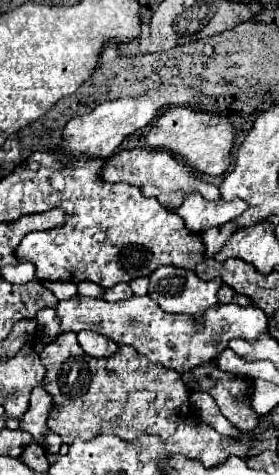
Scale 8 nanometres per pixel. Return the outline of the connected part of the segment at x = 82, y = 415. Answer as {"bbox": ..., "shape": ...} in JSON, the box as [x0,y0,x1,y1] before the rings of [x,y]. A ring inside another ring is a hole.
{"bbox":[40,333,190,445],"shape":[[[64,333],[42,349],[40,361],[46,367],[42,387],[52,395],[54,401],[52,411],[48,415],[48,427],[54,433],[58,433],[66,445],[72,445],[76,437],[90,441],[102,433],[118,435],[126,441],[134,441],[144,433],[168,439],[176,431],[178,423],[186,421],[190,413],[190,401],[188,401],[190,393],[182,383],[182,375],[152,363],[150,359],[140,355],[134,347],[120,347],[116,355],[108,359],[96,359],[82,351],[82,347],[76,341],[76,333]]]}

